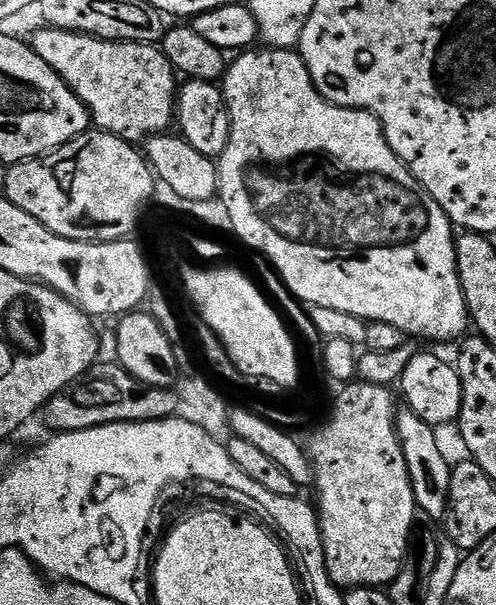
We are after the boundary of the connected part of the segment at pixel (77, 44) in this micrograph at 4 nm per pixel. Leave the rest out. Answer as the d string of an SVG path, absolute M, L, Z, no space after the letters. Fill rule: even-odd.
M41 29L30 38L32 49L84 101L99 129L136 144L139 138L165 133L173 125L178 75L159 45L107 42L74 31Z

